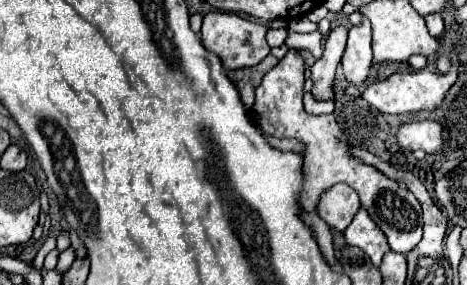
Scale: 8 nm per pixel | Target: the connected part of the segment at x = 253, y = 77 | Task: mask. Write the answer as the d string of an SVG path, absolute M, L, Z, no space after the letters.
M267 56L263 58L257 66L251 68L241 68L241 70L229 70L227 78L235 84L235 88L239 90L241 102L245 104L247 110L253 108L253 100L255 100L255 88L259 86L261 78L275 66L275 62L279 62L275 56Z

